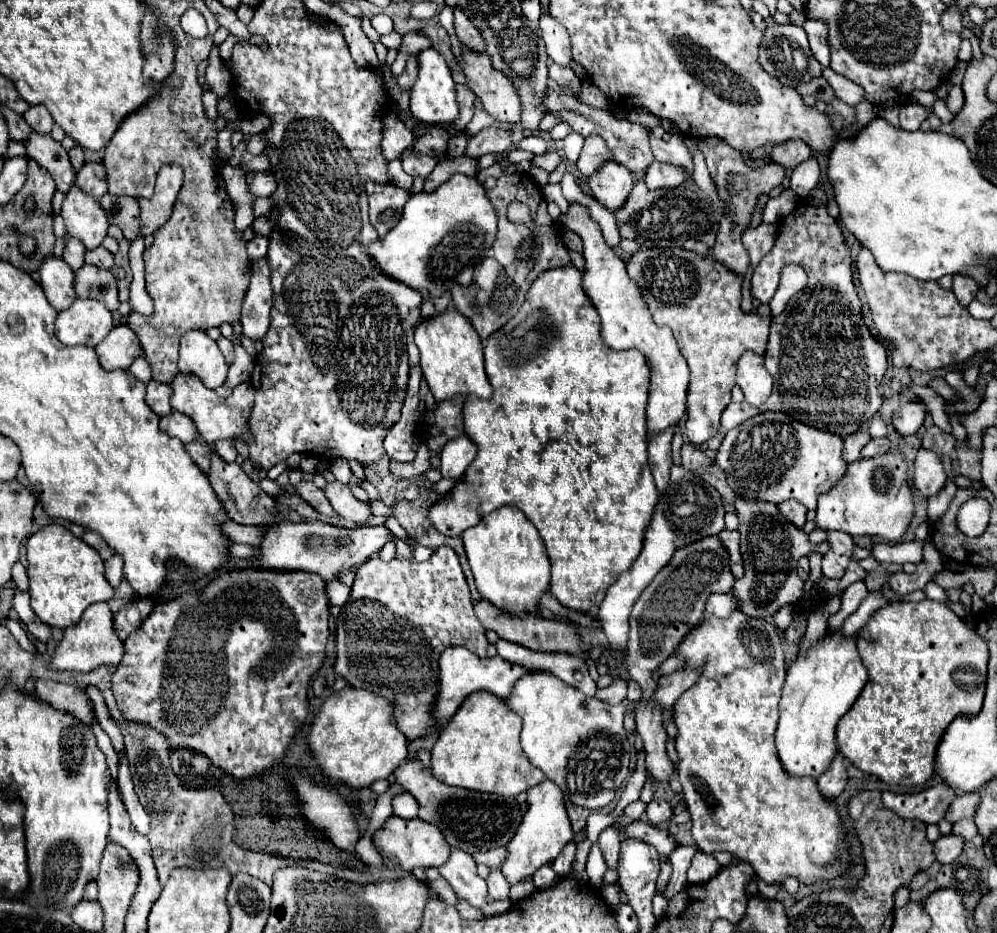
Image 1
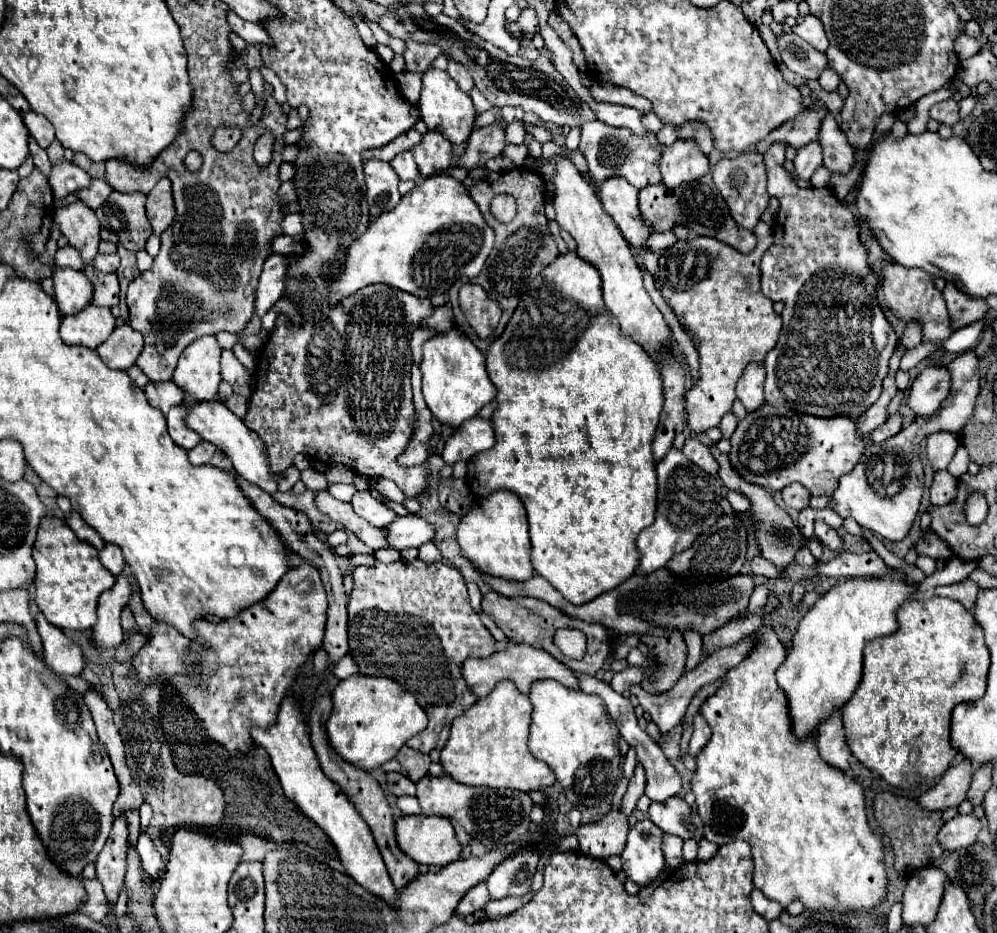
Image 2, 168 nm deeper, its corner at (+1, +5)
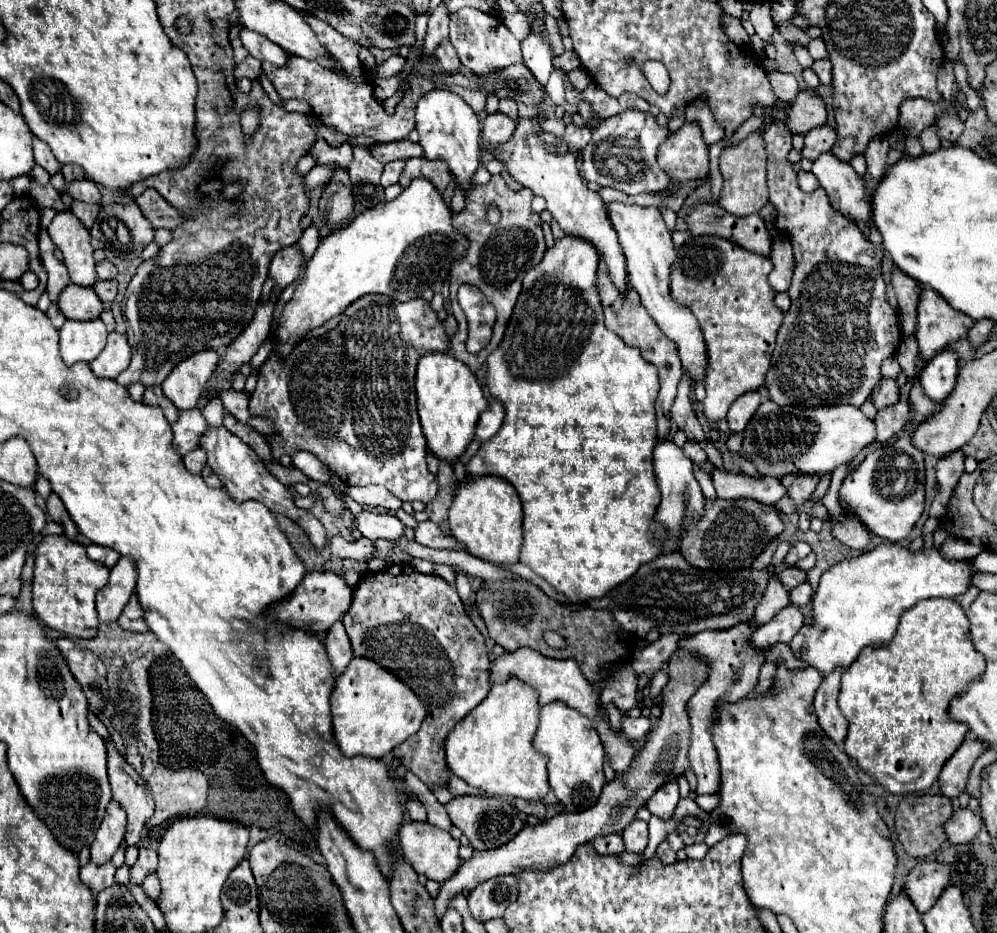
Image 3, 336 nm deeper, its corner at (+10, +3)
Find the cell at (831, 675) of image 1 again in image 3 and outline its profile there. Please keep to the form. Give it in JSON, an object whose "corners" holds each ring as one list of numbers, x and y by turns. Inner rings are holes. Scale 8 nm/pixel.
{"corners":[[880,544,870,552,864,552,856,558,842,560,822,574,818,590,812,598,812,624,800,628,800,632,792,638,790,648,798,660,806,666,816,668,822,676,832,674,836,668,846,670,860,650,868,644,888,644,896,632,898,618,902,612,916,606,916,602,926,598,956,598,966,592,970,586,970,566,966,560,948,562,936,548,930,552,910,552,908,548,900,548,898,544]]}

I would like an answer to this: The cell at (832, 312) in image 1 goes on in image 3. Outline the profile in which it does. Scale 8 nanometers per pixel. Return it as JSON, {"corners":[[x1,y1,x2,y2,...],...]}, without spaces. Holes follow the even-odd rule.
{"corners":[[772,122,762,138,768,154,768,200,778,210,776,226,786,232,796,254,796,272,788,290,792,306,784,312,764,388,778,406,862,406,882,378,880,364,900,344,898,316,886,302,882,250,832,208,824,188,812,194,798,188,796,172,786,158,792,136,784,124]]}

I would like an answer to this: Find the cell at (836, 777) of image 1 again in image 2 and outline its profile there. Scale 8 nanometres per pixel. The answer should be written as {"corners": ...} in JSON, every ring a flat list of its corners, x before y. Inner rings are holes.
{"corners":[[837,712,837,714,833,714,833,718,827,718,825,722,821,722,817,734,819,734,817,744,819,744,819,752,821,752,823,760,839,770,849,770,851,750,847,748,847,736,845,736,841,712]]}

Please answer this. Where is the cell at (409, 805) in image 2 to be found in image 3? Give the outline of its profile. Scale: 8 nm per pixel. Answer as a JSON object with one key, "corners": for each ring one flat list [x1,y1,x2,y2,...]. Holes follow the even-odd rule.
{"corners":[[410,800,406,804,406,812,408,812,410,820,426,820,426,808,418,800]]}

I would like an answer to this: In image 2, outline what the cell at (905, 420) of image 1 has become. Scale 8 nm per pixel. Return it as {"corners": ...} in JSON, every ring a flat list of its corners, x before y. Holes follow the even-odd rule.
{"corners":[[927,366,911,384,909,408,917,416,933,414,949,396,949,370,945,366]]}

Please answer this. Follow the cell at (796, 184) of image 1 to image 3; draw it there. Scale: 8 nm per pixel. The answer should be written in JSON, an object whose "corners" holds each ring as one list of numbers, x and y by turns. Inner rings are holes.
{"corners":[[820,126,820,128,814,128,812,132,808,132,804,136,804,148,802,148,802,156,804,158,810,158,810,160,816,160,822,152,830,150,832,144,836,140,836,132,834,128,830,126]]}

